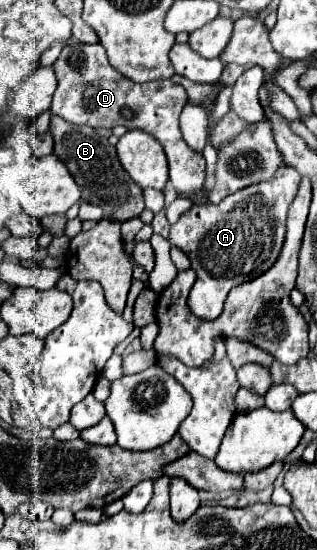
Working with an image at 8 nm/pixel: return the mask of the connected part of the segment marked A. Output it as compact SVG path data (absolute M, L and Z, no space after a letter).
M283 163L273 179L249 185L217 205L193 205L191 211L183 213L179 221L171 225L169 243L189 255L191 269L197 273L197 281L187 299L189 309L197 317L219 317L229 289L253 281L277 261L285 241L287 209L297 195L299 181L301 175Z

